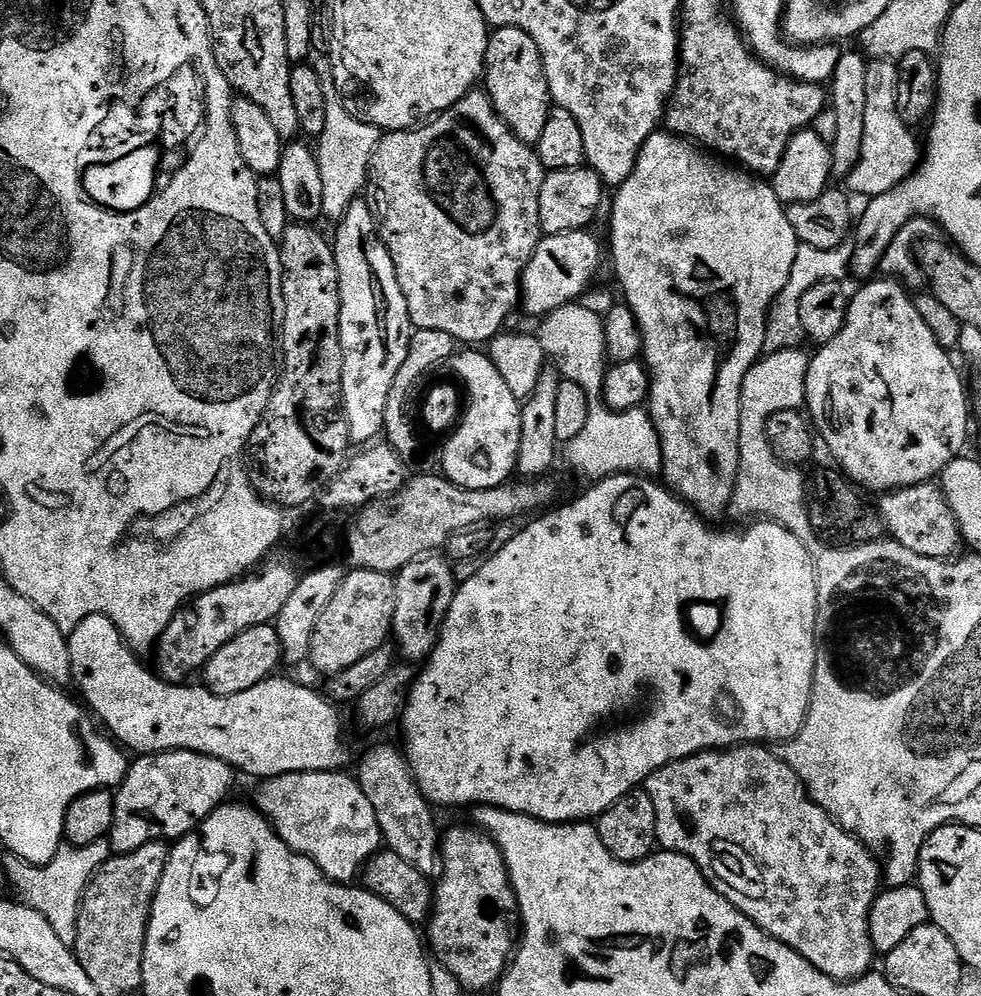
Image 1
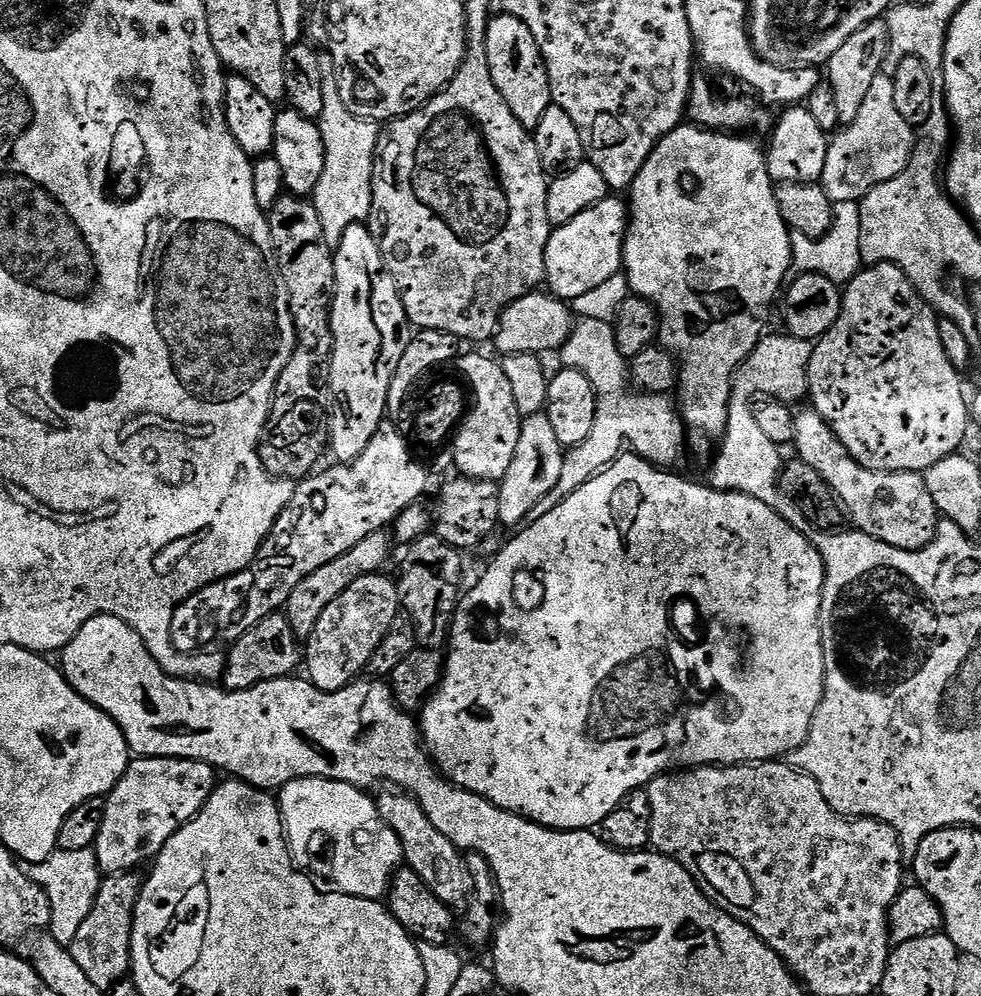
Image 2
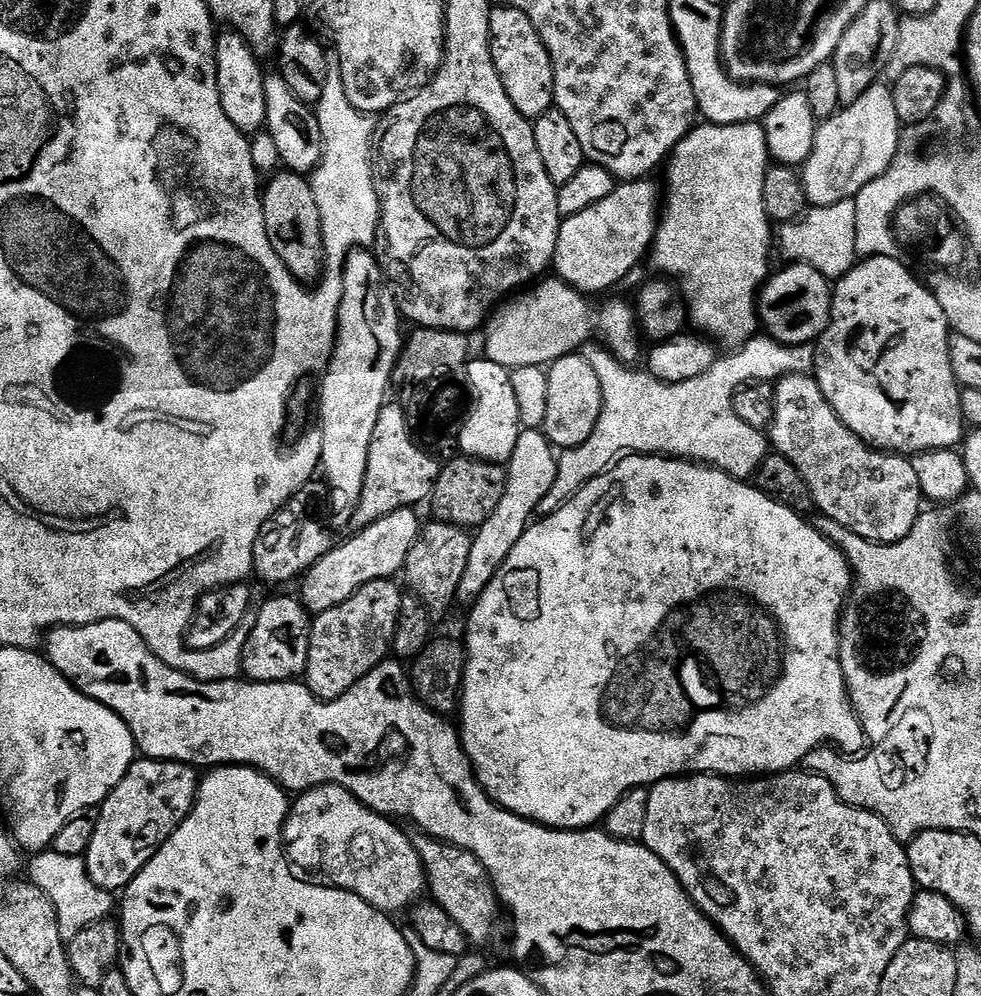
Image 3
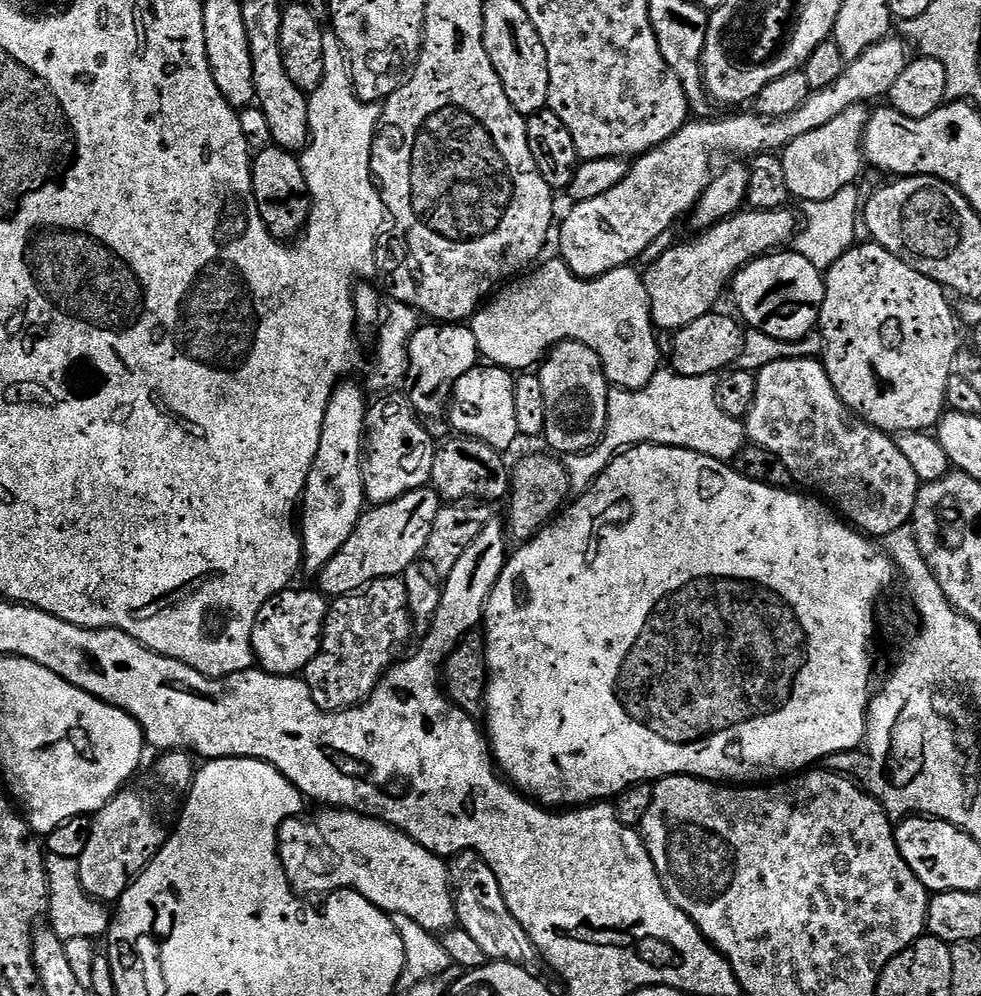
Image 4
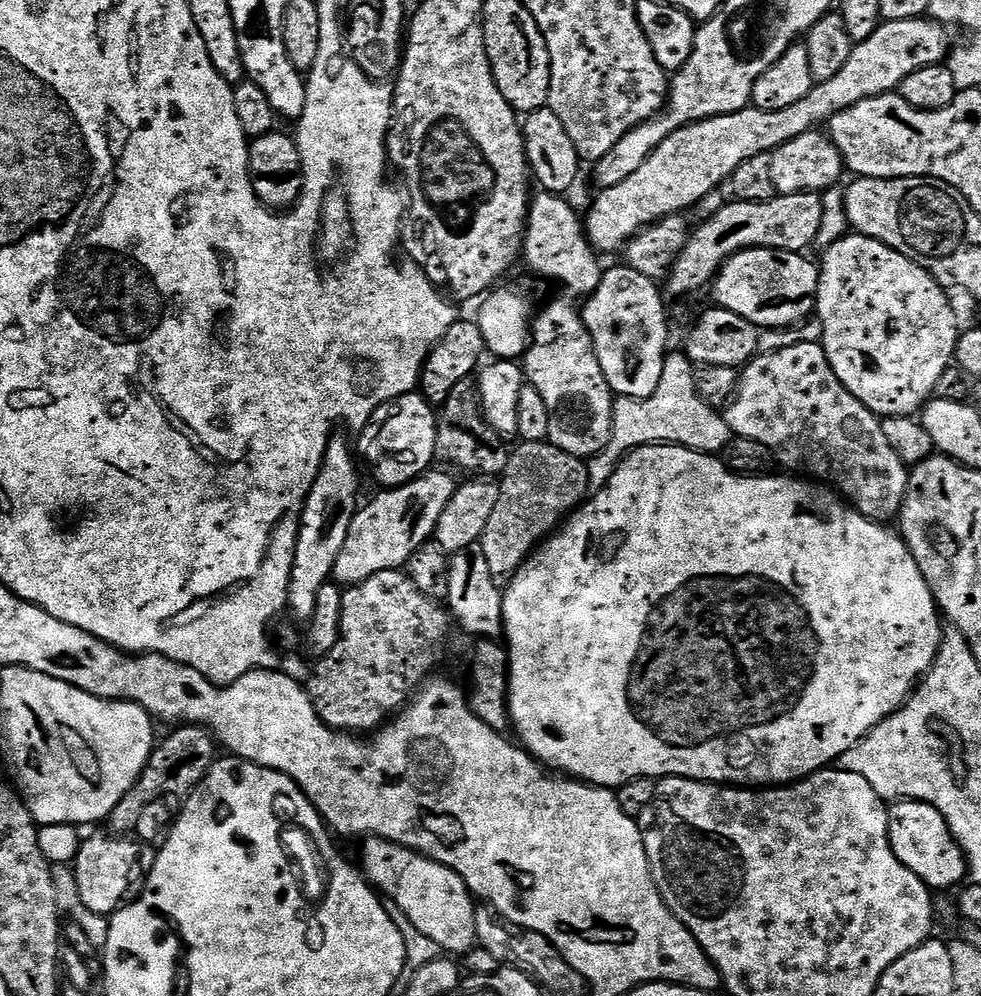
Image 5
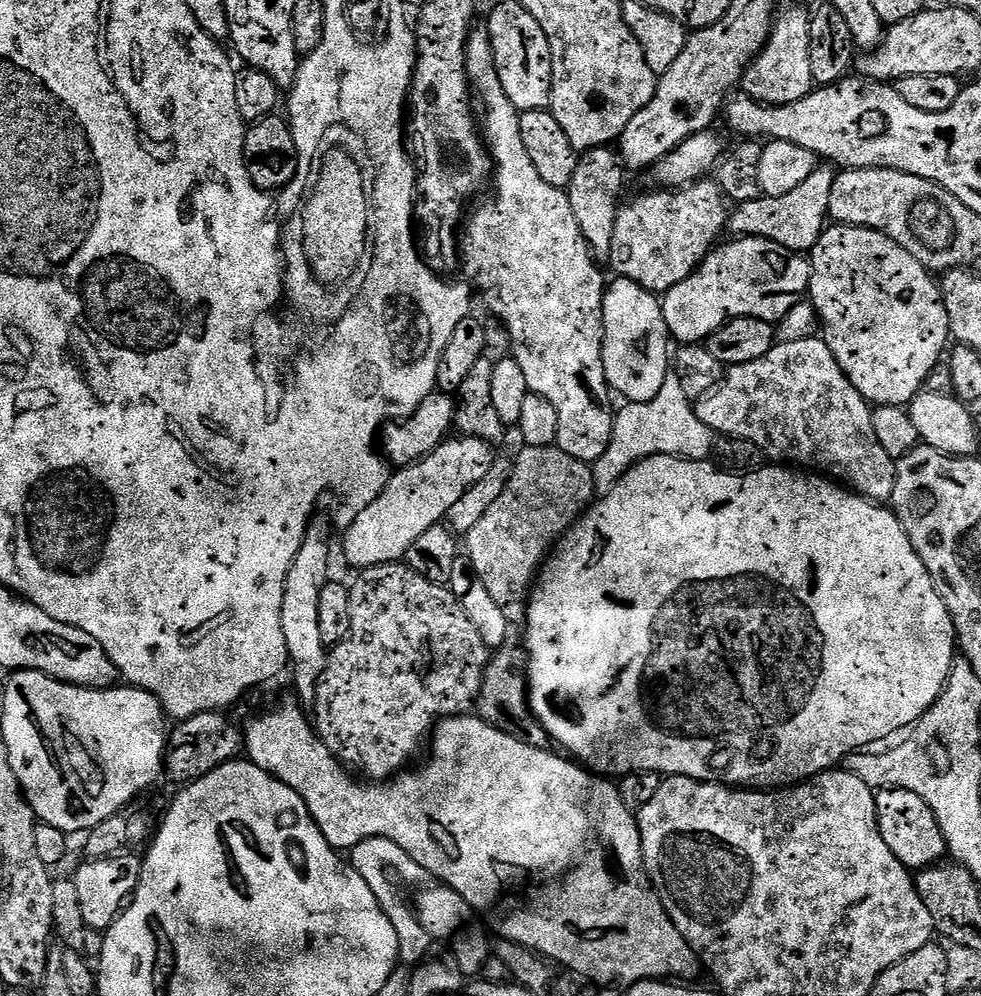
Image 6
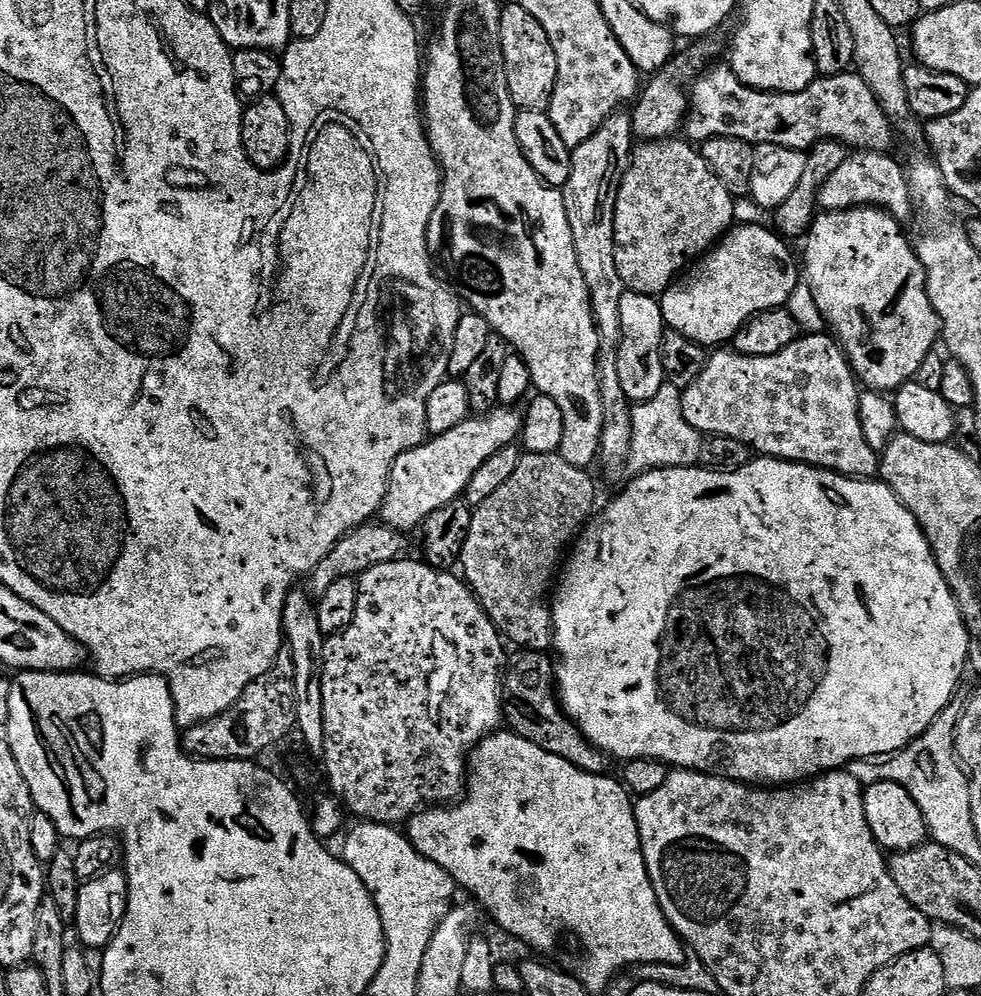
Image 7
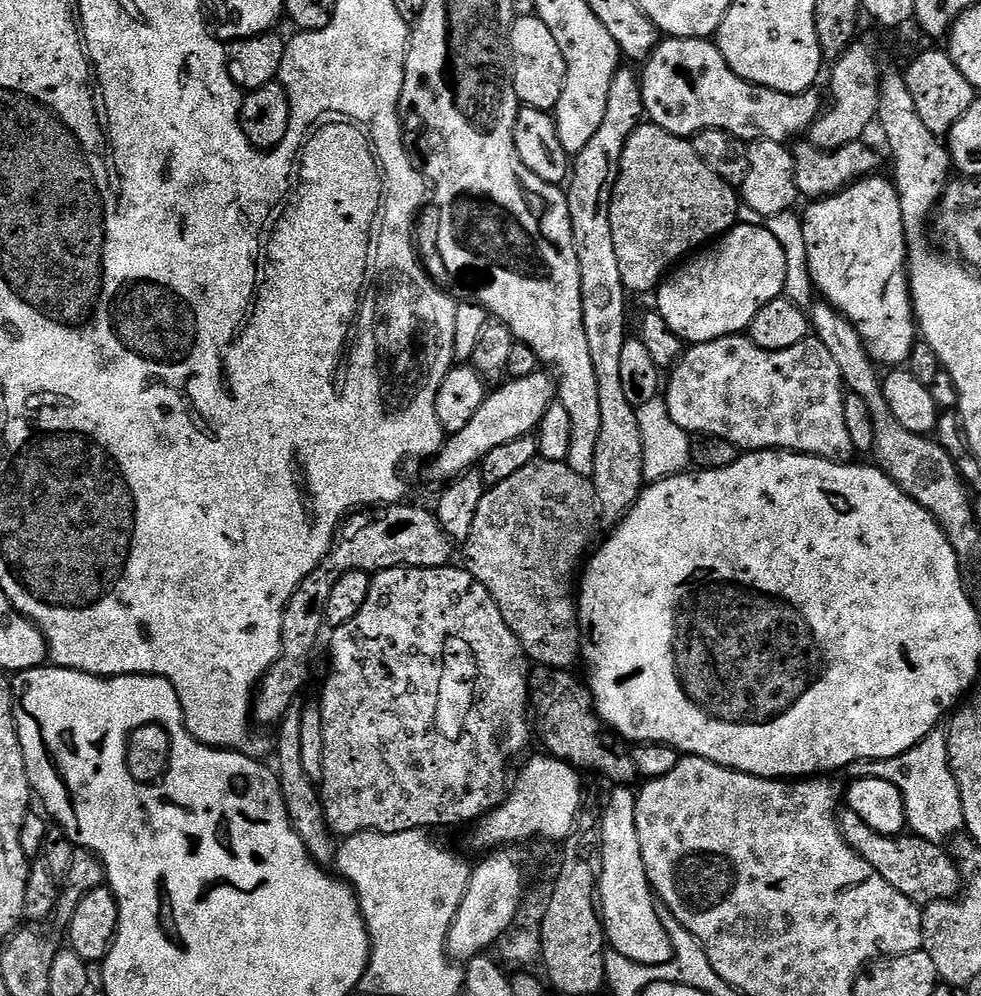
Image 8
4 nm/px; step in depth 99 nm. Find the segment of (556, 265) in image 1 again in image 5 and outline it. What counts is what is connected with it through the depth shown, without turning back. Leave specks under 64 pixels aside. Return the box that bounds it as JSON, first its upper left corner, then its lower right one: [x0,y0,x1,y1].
[583,18,954,254]

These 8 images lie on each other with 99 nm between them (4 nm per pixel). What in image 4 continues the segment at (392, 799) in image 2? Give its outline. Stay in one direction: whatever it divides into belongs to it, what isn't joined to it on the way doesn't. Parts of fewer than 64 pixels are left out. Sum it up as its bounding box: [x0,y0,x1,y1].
[448,852,541,970]

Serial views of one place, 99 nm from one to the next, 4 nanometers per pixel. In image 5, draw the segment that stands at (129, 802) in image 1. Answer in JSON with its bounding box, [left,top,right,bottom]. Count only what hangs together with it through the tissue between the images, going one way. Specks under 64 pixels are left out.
[74,834,157,917]

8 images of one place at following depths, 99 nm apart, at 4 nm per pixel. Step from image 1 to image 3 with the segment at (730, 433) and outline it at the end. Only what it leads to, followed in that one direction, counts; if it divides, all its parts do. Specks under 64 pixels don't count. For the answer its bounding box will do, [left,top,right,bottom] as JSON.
[650,122,774,346]

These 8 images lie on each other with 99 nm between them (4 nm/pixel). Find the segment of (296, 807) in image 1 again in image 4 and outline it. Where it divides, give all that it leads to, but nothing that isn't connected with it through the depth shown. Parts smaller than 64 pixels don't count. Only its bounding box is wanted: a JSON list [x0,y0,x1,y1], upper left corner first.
[276,808,456,934]

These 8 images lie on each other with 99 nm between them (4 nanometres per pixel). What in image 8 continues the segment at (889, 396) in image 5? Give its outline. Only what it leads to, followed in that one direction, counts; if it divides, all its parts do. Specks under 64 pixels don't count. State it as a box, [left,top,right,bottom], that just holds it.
[802,174,918,366]

